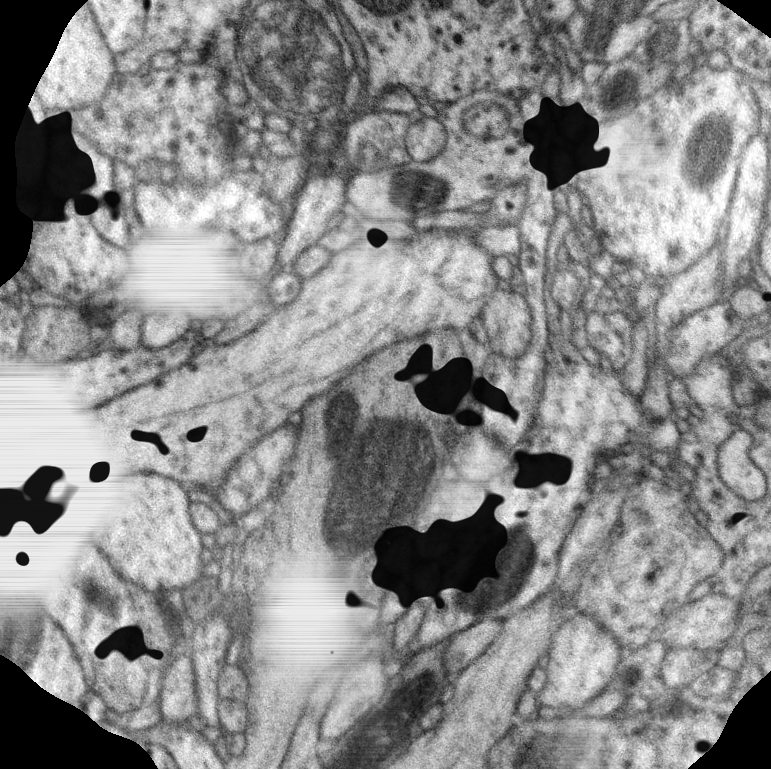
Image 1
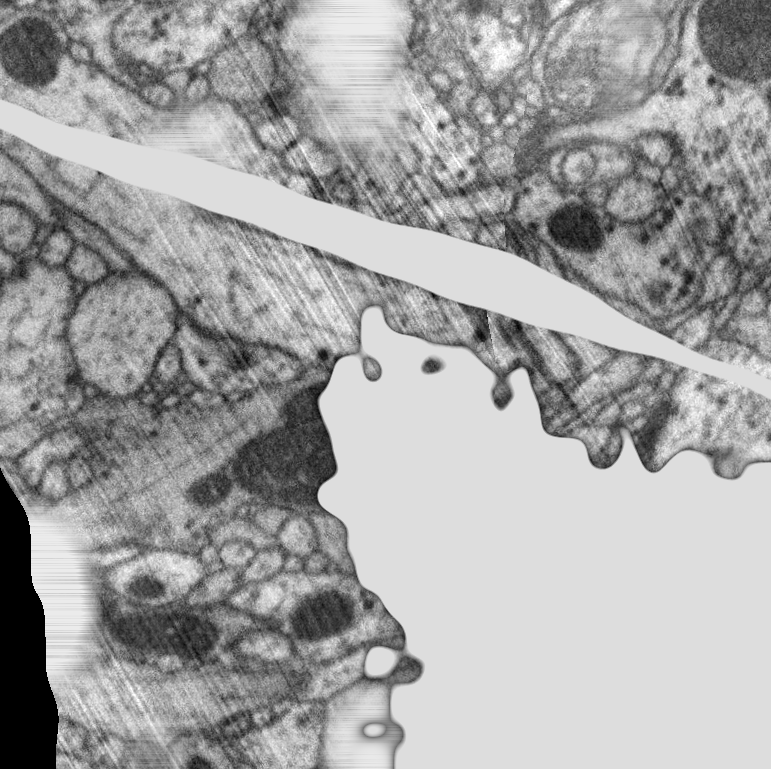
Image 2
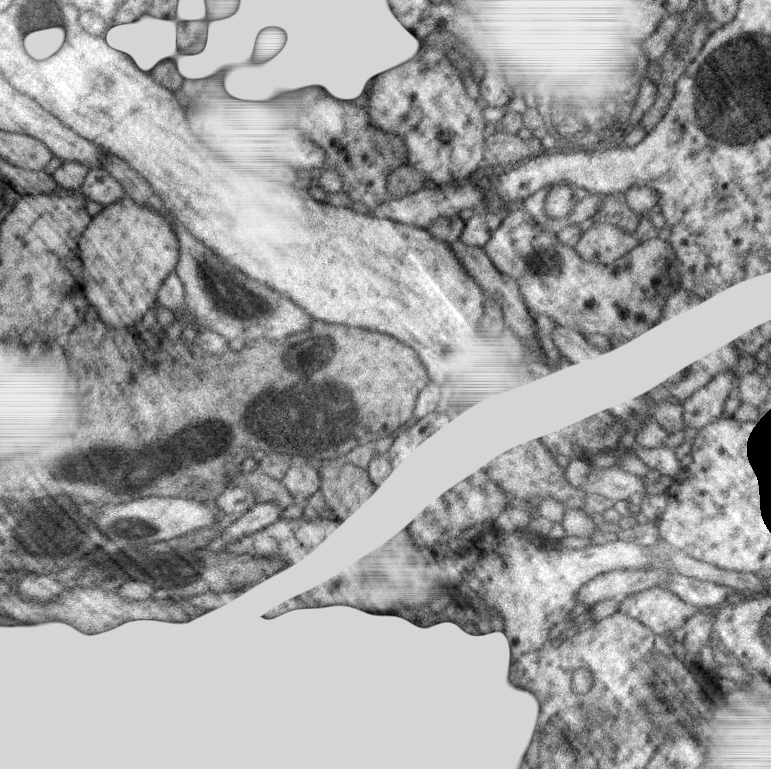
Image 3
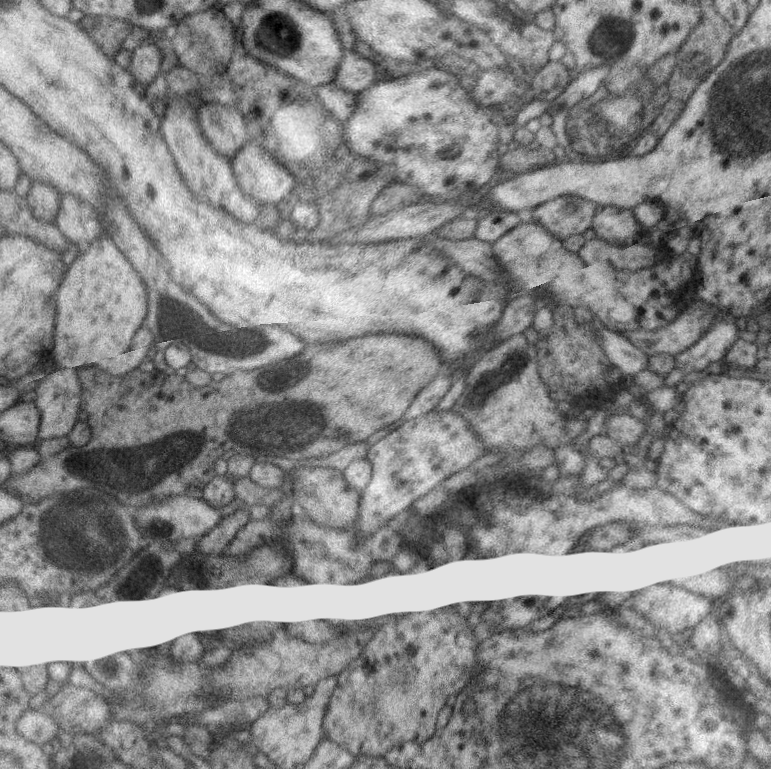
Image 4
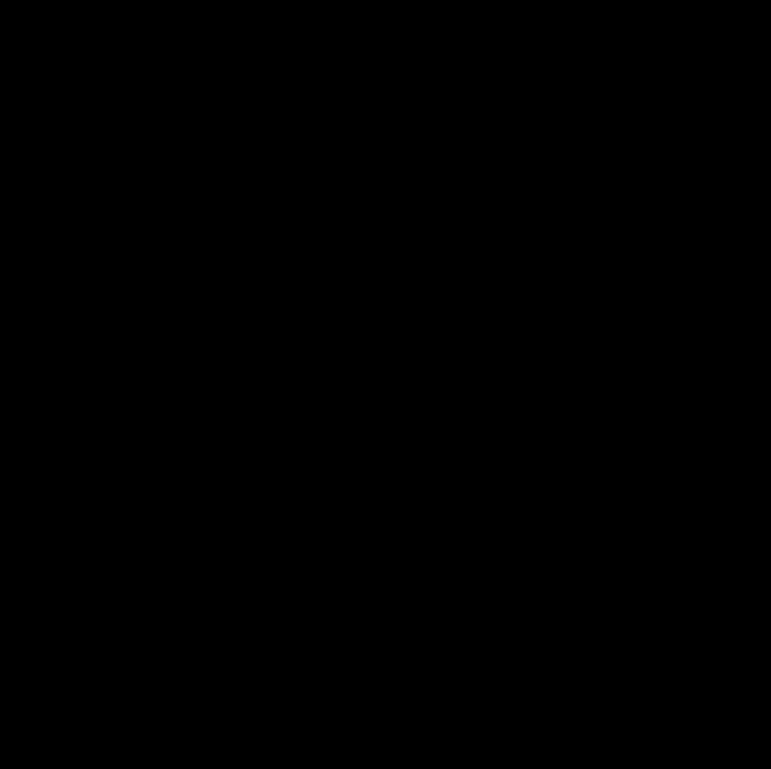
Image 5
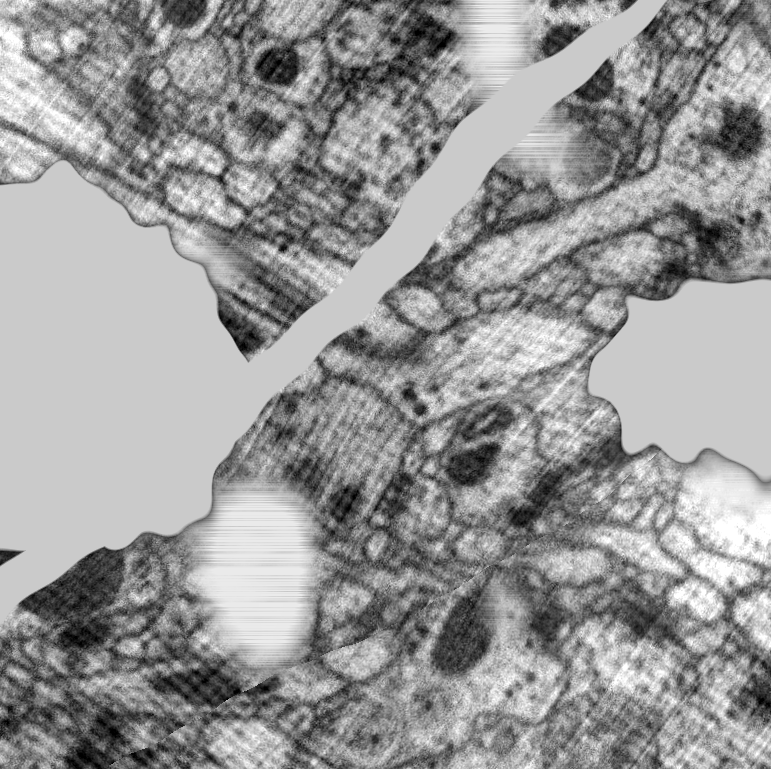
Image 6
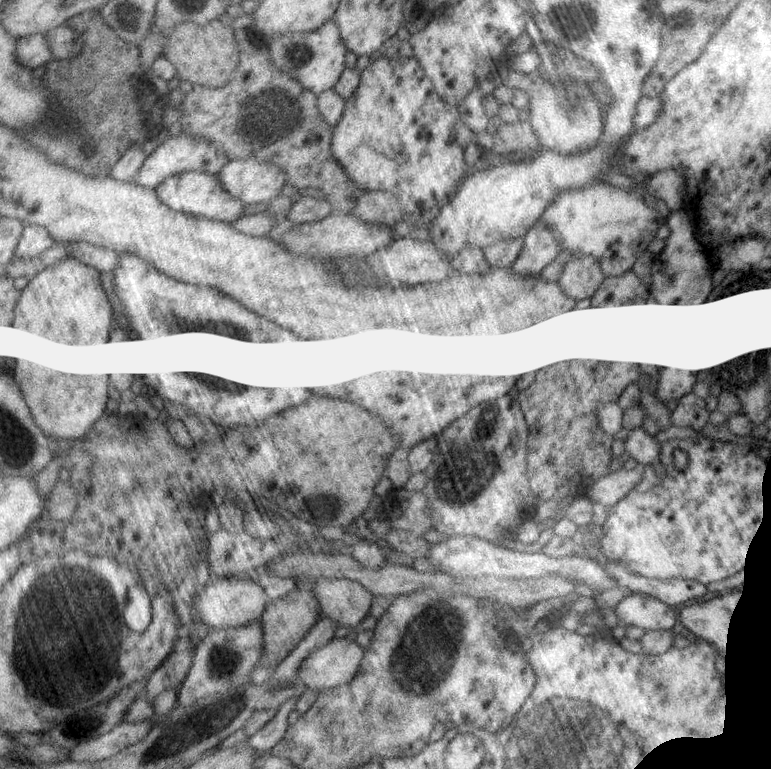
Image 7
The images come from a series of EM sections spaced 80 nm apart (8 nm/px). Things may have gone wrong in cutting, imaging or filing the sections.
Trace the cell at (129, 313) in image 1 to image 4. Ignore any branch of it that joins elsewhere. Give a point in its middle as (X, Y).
(227, 129)

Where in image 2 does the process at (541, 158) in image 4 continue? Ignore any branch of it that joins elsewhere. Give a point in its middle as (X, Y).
(498, 160)

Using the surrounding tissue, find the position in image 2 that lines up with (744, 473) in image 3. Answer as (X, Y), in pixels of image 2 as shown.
(723, 407)

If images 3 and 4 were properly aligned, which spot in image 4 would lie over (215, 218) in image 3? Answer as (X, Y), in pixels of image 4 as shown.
(186, 262)

